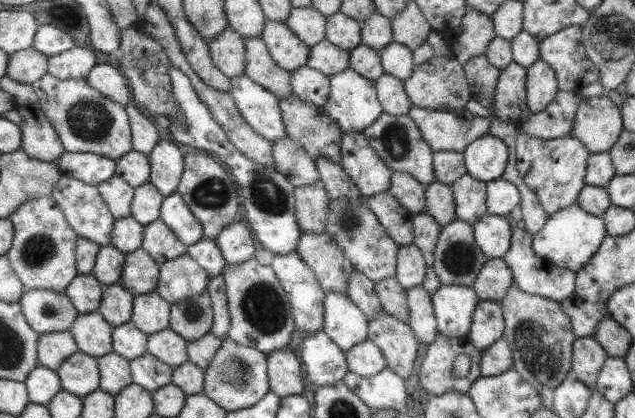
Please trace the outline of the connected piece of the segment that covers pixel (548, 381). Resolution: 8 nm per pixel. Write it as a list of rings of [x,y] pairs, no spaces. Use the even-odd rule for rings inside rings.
[[[515,285],[510,286],[499,304],[503,308],[503,338],[512,350],[511,368],[537,393],[554,388],[570,369],[572,343],[576,338],[561,306],[543,296],[529,295]]]

